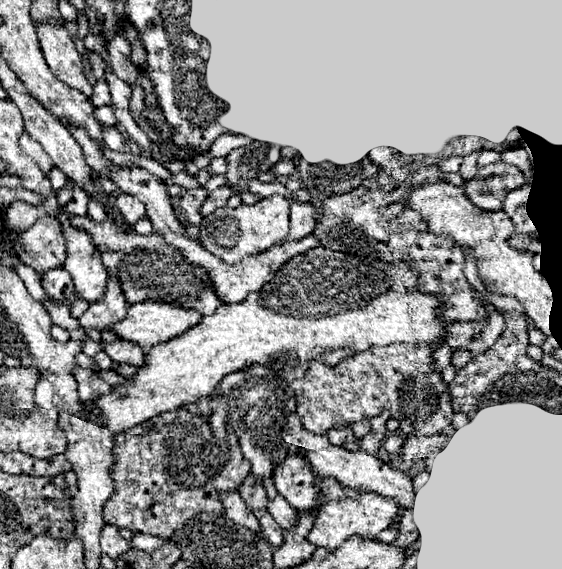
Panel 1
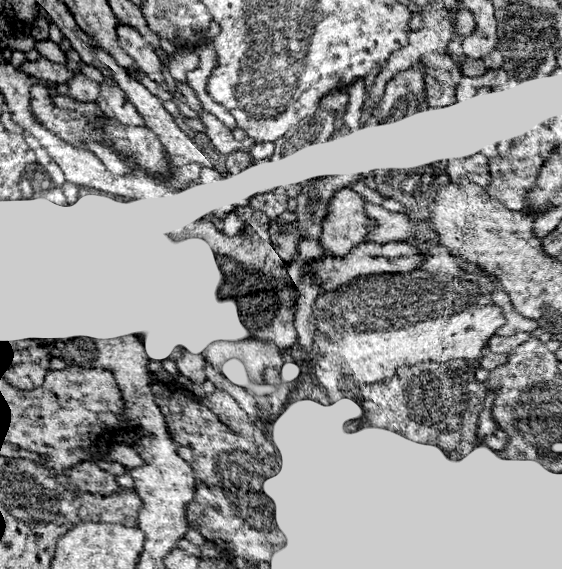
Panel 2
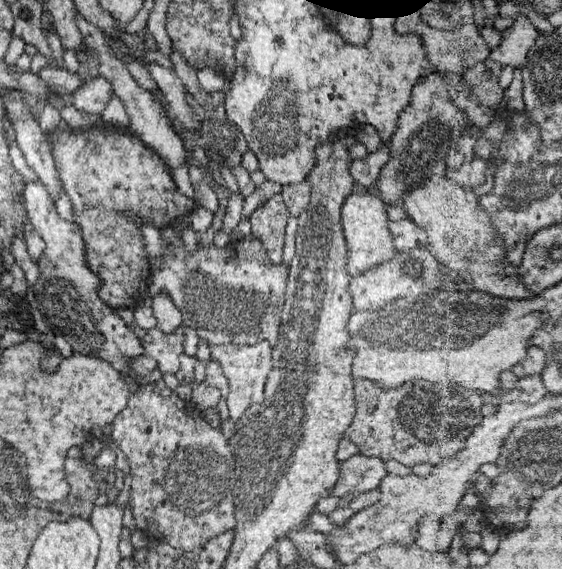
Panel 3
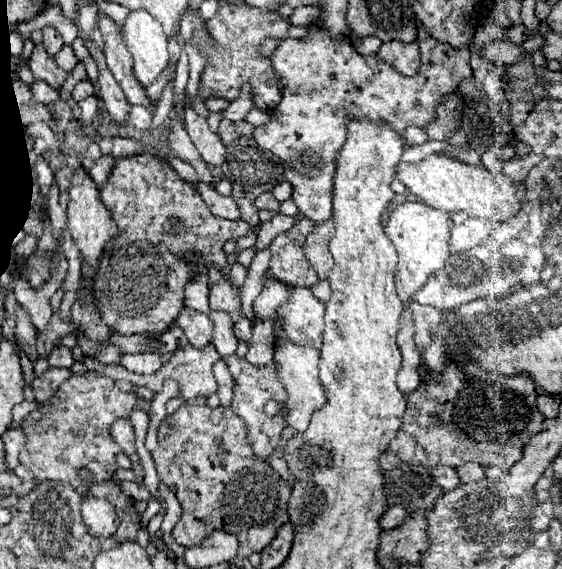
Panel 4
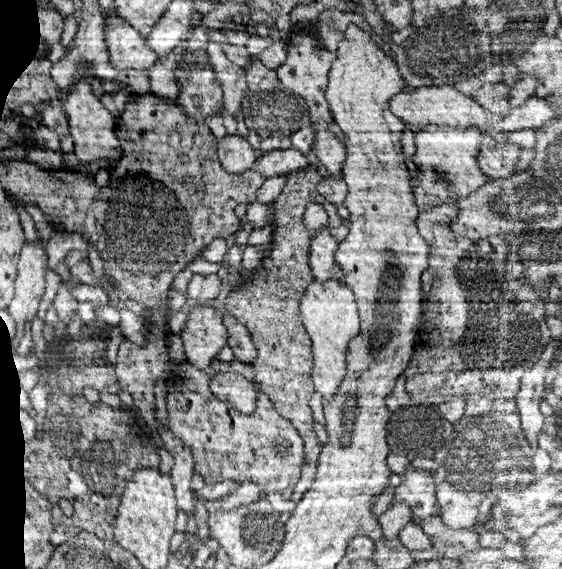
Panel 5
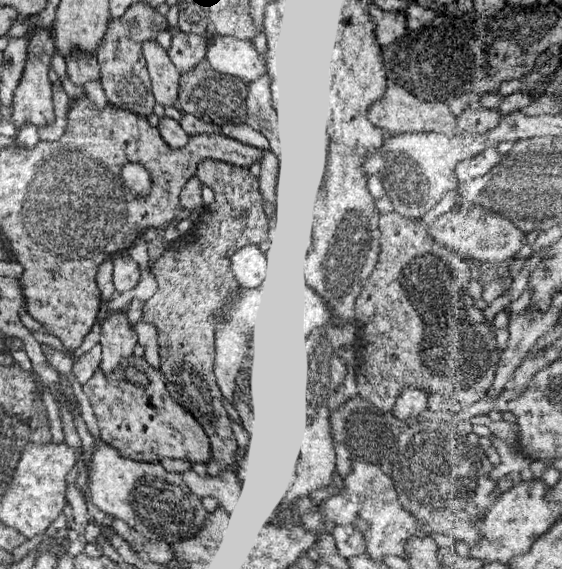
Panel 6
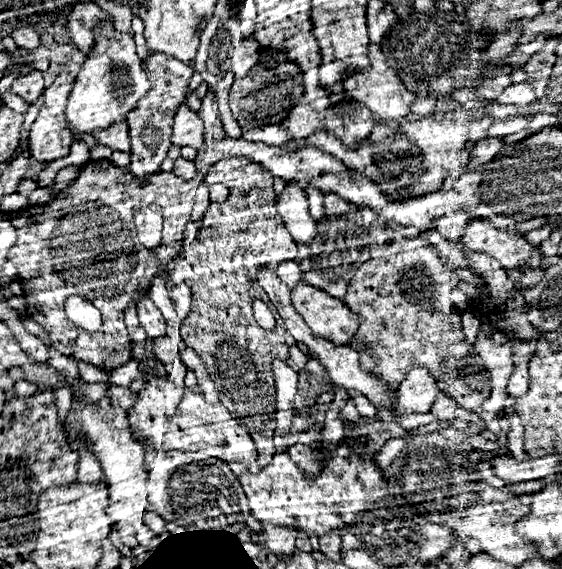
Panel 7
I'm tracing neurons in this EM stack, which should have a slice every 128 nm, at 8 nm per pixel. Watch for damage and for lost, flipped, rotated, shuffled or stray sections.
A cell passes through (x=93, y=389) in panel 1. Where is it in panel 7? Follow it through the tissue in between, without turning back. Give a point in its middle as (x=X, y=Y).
(x=202, y=426)

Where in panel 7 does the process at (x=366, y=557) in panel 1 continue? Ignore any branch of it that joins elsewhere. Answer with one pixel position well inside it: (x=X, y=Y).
(x=561, y=516)

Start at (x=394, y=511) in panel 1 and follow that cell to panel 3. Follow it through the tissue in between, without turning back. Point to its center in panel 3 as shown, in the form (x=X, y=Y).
(x=407, y=498)

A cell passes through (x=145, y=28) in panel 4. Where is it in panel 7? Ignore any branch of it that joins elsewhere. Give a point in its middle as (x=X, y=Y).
(x=111, y=84)

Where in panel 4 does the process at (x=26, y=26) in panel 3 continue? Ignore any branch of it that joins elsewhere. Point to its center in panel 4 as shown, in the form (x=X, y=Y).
(x=89, y=107)

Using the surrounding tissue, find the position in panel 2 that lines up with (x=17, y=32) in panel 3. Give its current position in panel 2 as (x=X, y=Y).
(x=17, y=19)

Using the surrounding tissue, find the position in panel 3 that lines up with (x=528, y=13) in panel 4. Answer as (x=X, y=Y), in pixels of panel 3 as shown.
(x=491, y=12)

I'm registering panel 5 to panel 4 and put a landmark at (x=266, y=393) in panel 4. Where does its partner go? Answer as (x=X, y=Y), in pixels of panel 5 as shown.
(x=277, y=339)

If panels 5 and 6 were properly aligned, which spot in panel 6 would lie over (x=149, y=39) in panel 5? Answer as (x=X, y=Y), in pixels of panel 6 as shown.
(x=90, y=32)

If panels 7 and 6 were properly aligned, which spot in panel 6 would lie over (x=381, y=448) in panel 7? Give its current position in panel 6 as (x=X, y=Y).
(x=388, y=440)

